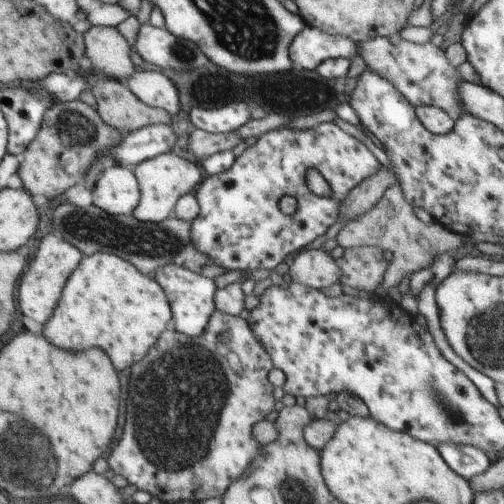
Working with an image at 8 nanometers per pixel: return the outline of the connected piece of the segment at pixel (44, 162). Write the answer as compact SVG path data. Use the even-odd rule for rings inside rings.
M75 99L69 103L54 103L45 113L41 120L39 133L32 139L32 142L26 147L22 156L19 156L20 162L17 170L20 180L22 180L23 188L32 196L46 196L46 198L54 198L63 194L67 188L82 183L86 175L86 170L98 156L106 155L115 147L120 140L120 131L108 126L99 115L88 104ZM68 110L78 110L78 114L82 114L88 122L92 122L96 126L96 130L102 134L102 142L86 142L86 144L64 144L60 140L60 128L58 128L58 120L62 112Z

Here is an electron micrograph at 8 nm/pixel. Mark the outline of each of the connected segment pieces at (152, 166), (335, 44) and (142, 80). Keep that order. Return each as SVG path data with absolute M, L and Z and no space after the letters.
M168 151L146 159L133 168L139 186L140 198L132 216L145 223L159 223L172 216L178 199L186 193L193 193L202 182L197 164L177 157Z
M306 27L299 32L289 46L289 57L294 66L314 70L328 59L357 56L357 44L345 36L325 33L316 27Z
M134 71L126 85L138 100L148 106L165 110L171 116L180 110L178 89L164 73Z

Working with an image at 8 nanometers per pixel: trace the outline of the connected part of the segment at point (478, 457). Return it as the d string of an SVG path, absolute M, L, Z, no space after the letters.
M448 443L438 447L437 451L454 472L468 480L486 473L493 460L483 450L472 445Z

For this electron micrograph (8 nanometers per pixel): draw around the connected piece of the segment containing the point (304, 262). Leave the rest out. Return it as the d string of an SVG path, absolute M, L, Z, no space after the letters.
M320 243L298 251L289 262L292 281L320 290L339 282L342 270Z

